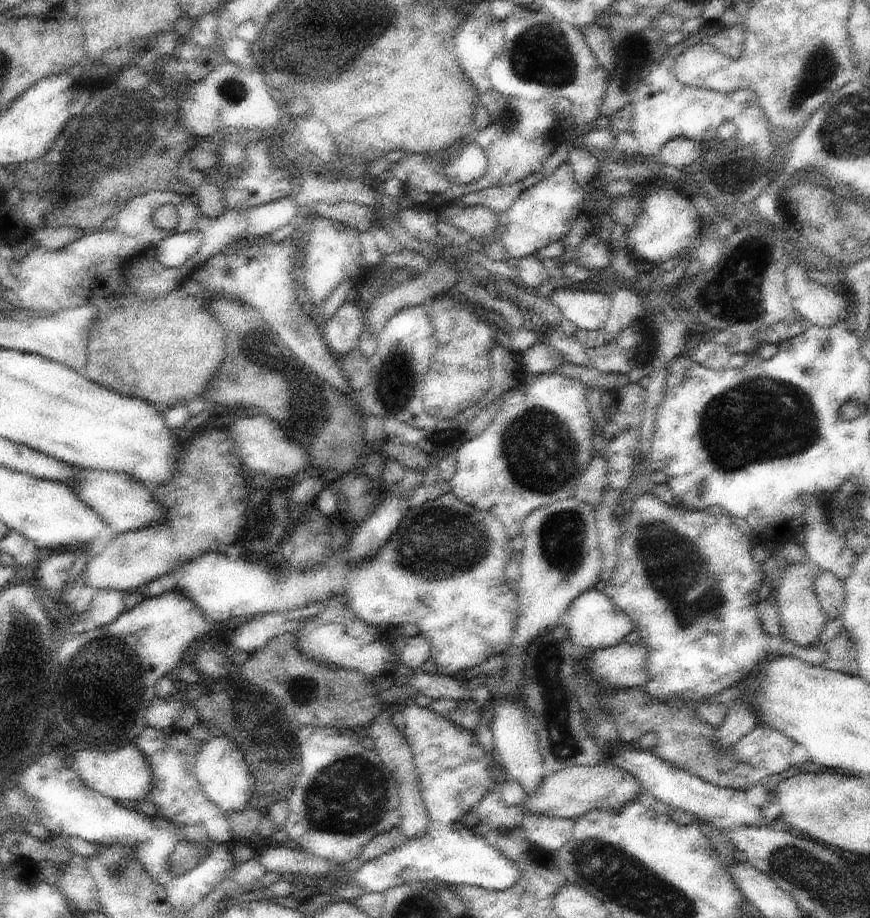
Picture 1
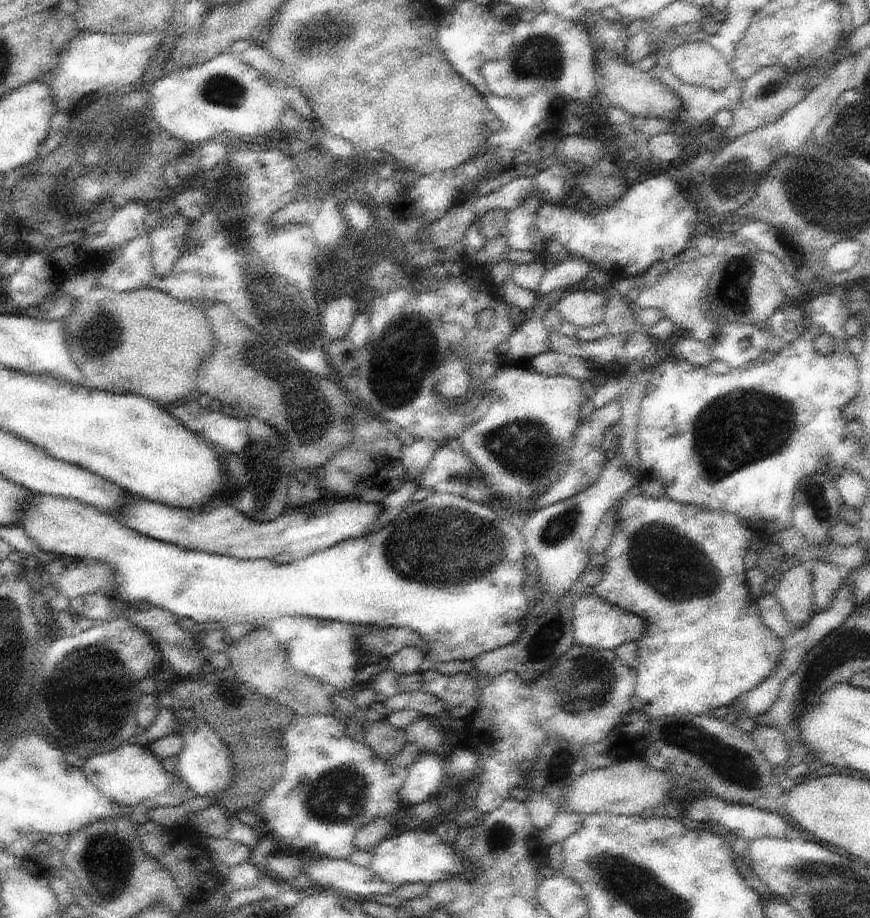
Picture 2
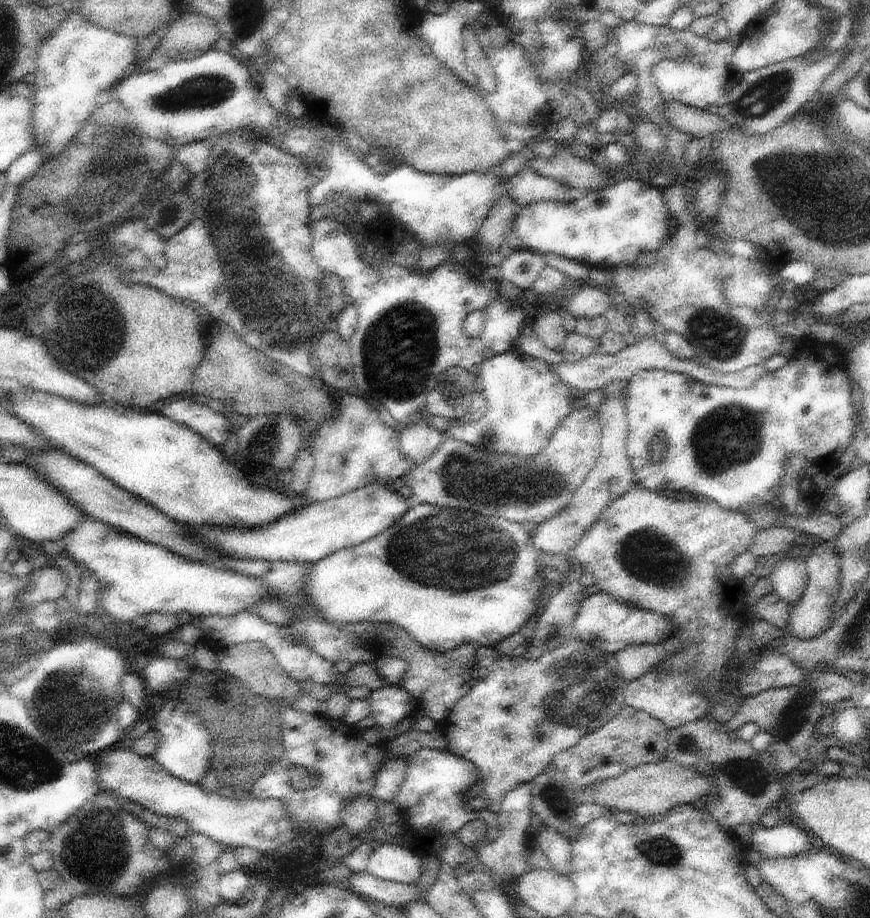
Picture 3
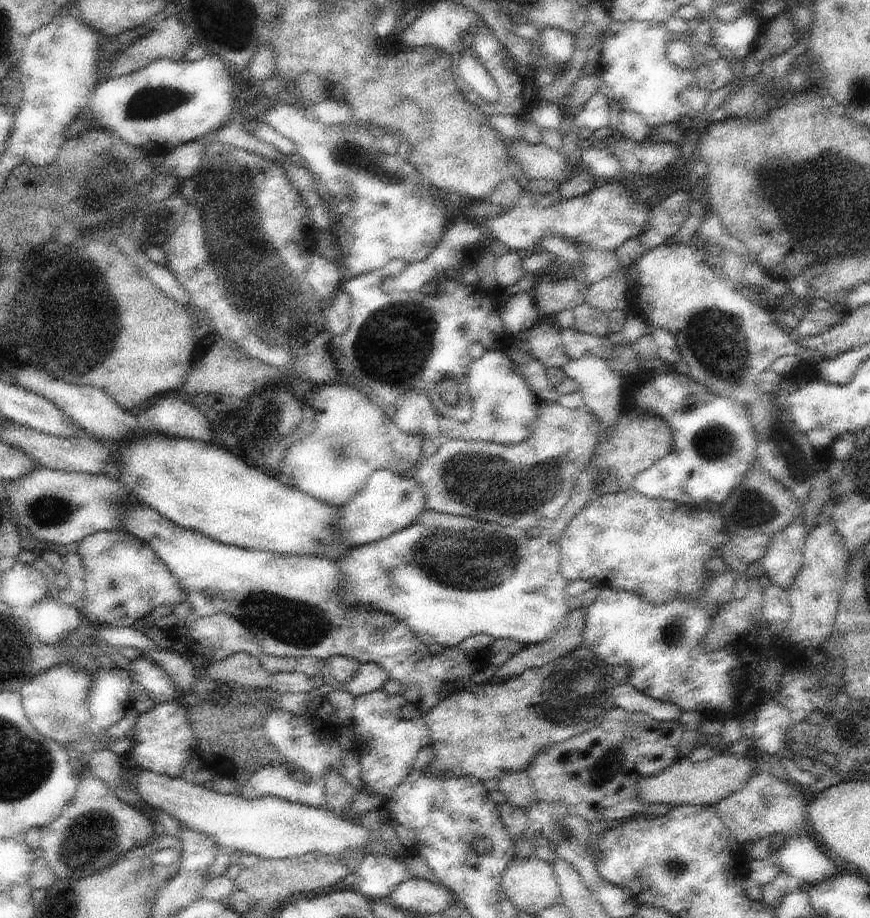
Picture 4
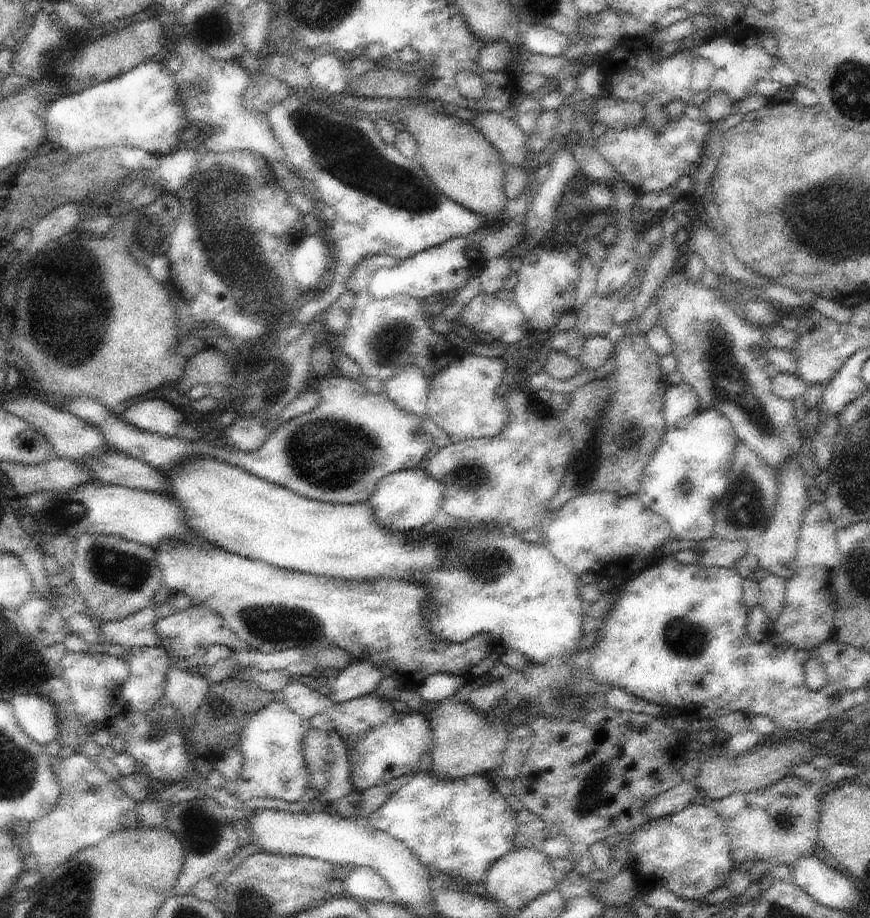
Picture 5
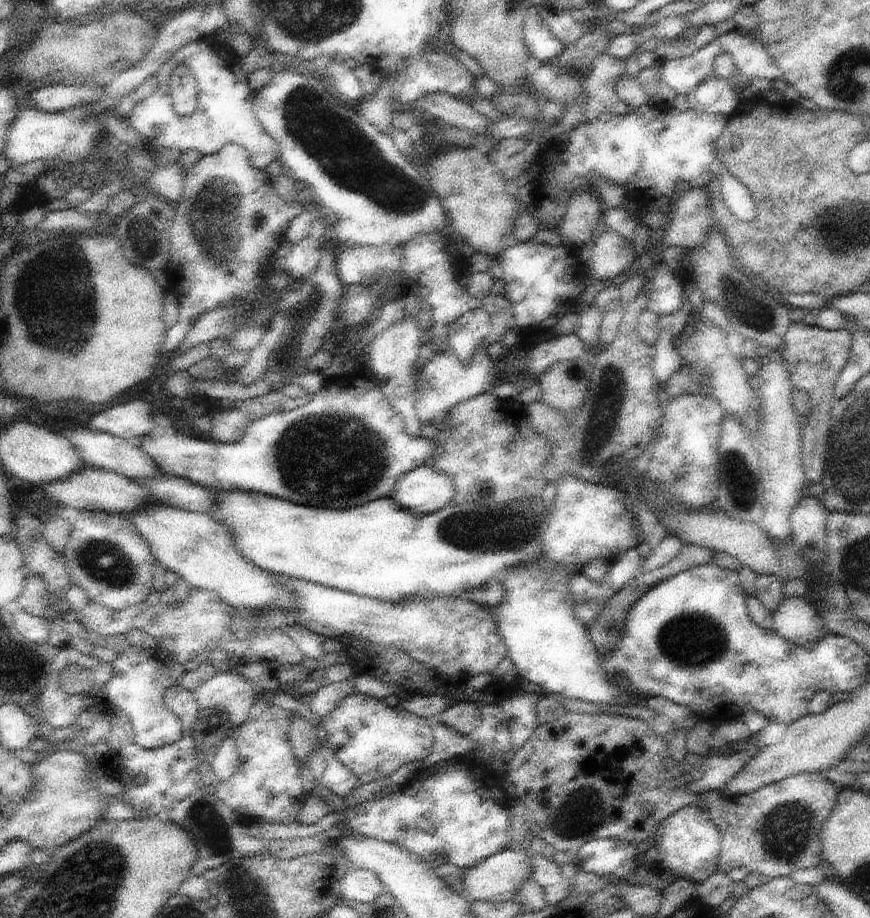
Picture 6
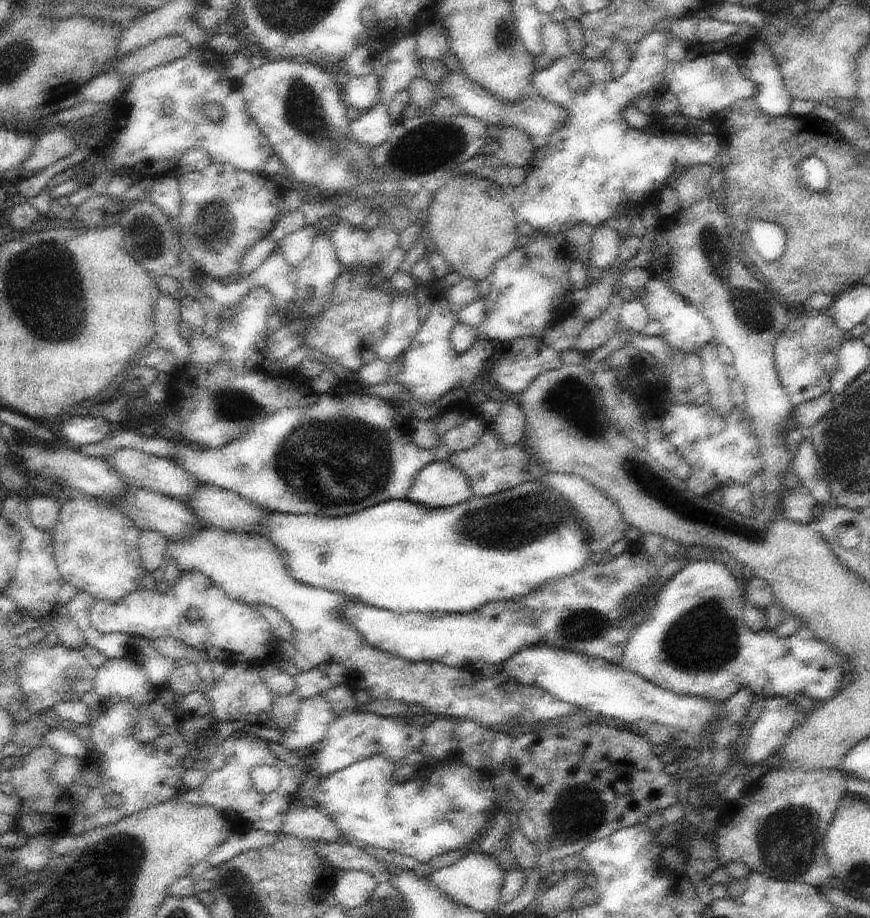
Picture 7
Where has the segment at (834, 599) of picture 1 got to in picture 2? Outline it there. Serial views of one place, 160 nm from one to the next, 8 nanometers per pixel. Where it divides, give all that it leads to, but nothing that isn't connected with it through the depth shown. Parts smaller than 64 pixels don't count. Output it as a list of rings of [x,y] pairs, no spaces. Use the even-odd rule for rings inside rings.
[[[822,560],[812,568],[814,610],[816,613],[826,611],[830,602],[840,592],[842,584],[844,584],[841,572],[842,570],[838,566]]]

